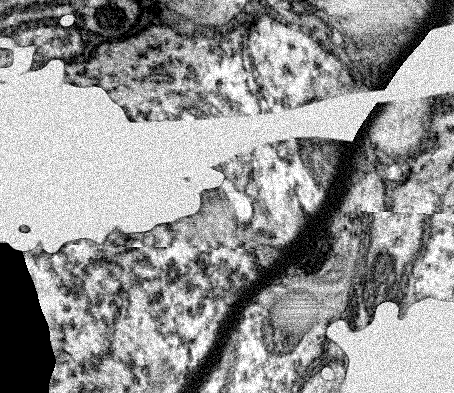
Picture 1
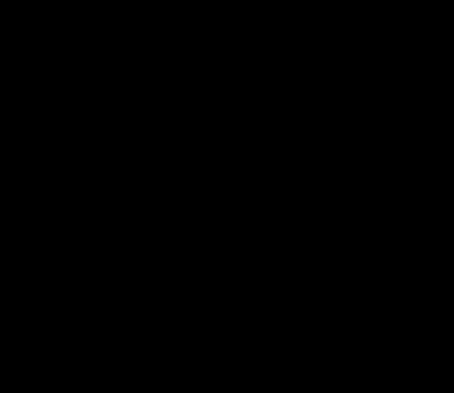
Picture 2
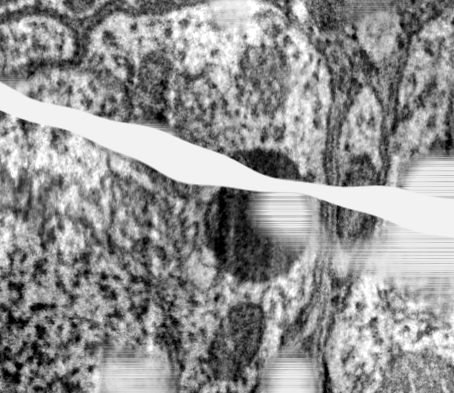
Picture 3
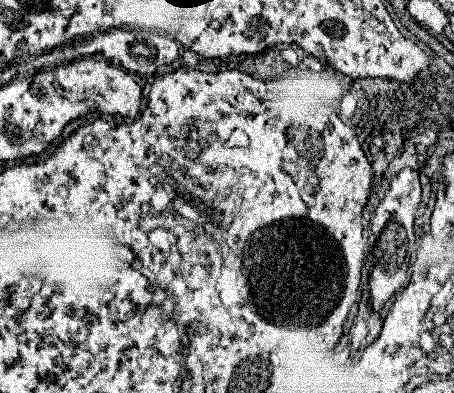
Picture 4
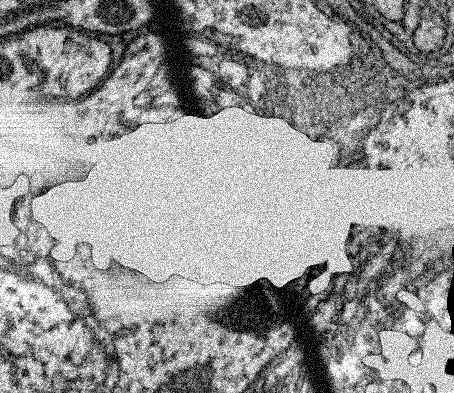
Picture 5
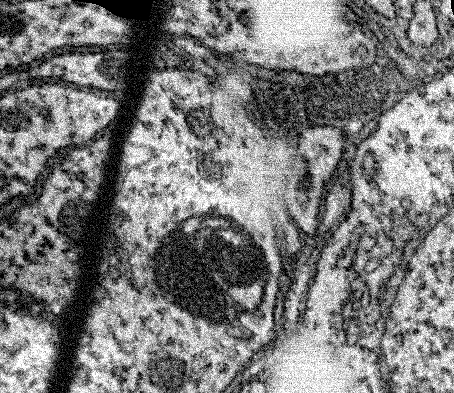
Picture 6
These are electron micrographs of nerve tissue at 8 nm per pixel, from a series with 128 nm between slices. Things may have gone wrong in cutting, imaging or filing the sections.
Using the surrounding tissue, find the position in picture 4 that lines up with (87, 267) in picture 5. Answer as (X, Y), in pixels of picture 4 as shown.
(139, 264)

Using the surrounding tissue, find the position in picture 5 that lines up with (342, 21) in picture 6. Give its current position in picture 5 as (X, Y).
(354, 23)

